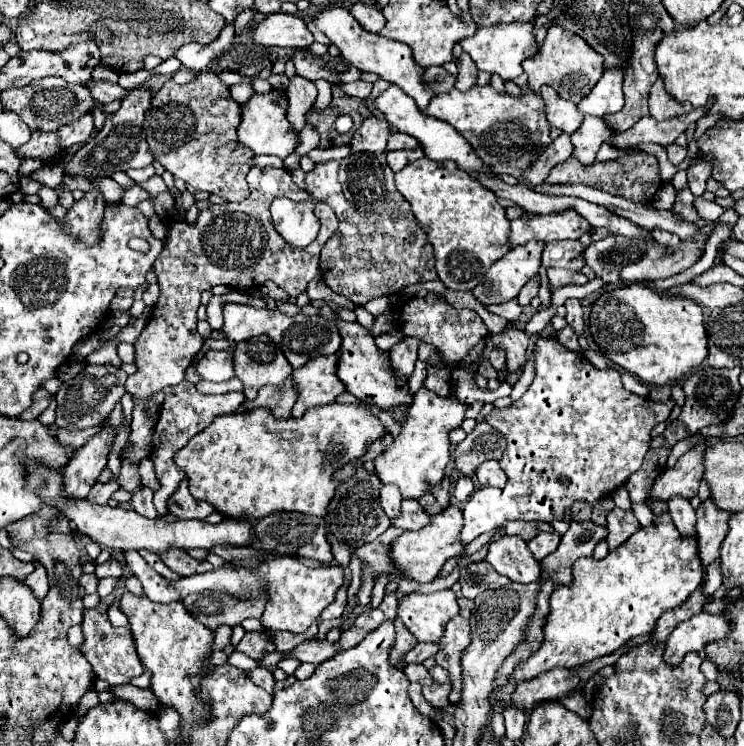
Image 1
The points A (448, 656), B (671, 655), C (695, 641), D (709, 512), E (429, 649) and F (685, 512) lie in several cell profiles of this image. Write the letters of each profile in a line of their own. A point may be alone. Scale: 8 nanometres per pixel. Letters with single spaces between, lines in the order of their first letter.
A
B C
D
E
F

